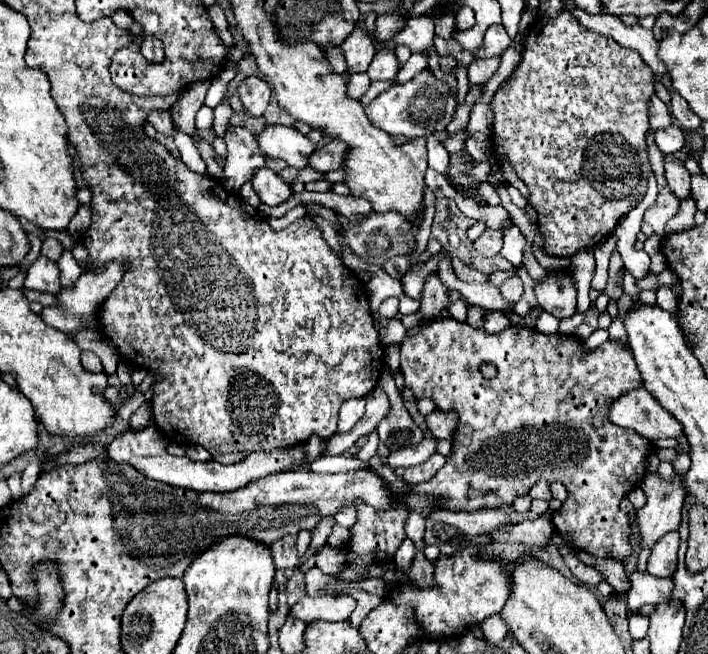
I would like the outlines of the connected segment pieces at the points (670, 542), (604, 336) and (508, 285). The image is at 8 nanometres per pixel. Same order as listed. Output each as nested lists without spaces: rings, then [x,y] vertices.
[[[668,532],[662,536],[648,558],[648,572],[656,578],[670,578],[676,572],[676,554],[680,546],[680,536],[678,532]]]
[[[594,330],[586,340],[584,340],[584,346],[588,346],[588,350],[594,350],[594,348],[598,348],[600,344],[604,344],[608,340],[608,332],[606,330]]]
[[[510,276],[502,286],[500,286],[500,294],[504,300],[508,302],[518,302],[524,296],[524,288],[522,288],[522,280],[518,276]]]

